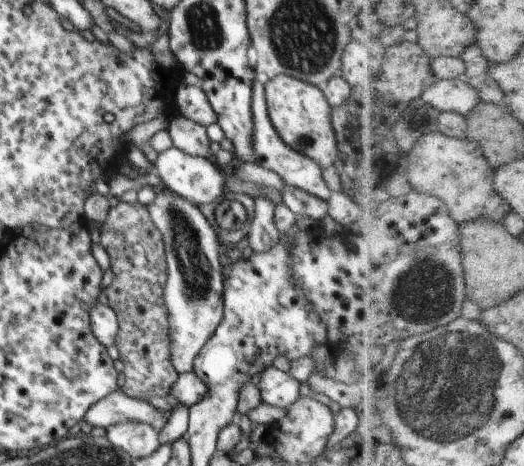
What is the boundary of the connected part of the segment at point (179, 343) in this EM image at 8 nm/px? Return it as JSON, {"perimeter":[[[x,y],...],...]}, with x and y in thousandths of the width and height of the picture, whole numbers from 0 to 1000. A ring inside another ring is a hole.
{"perimeter":[[[298,408],[294,431],[281,442],[282,455],[307,498],[315,528],[319,562],[319,603],[311,622],[313,652],[323,682],[323,753],[326,779],[342,800],[361,800],[368,794],[368,777],[385,745],[397,734],[426,680],[426,571],[416,552],[424,543],[424,521],[418,517],[406,487],[389,457],[361,429],[336,416],[313,416]]]}

